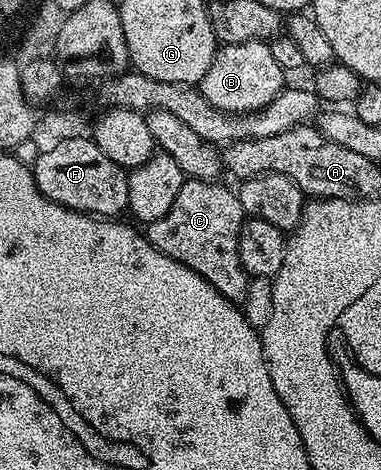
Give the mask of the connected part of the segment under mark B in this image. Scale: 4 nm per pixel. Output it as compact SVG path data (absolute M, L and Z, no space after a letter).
M258 39L244 43L225 43L216 50L209 73L197 84L197 90L217 109L230 115L245 115L268 107L284 90L285 73L271 52L270 42Z

